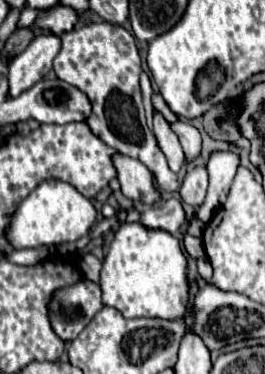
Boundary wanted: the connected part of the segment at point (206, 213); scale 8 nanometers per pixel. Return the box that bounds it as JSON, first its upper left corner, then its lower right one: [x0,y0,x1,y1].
[197,152,239,224]

